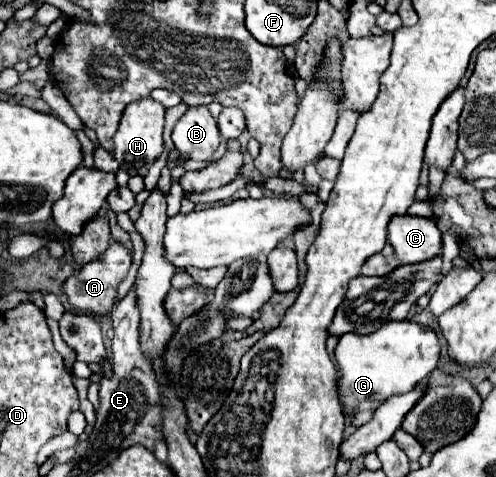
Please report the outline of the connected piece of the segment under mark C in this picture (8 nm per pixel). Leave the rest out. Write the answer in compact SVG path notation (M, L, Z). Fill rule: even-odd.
M395 216L389 222L389 244L403 264L419 264L441 254L443 240L437 222L417 216Z

